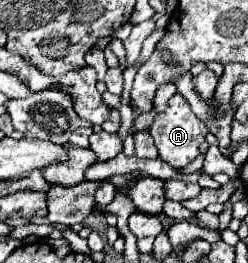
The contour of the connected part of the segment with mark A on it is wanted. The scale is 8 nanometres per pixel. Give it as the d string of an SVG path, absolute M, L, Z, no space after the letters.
M177 93L169 99L169 105L165 109L165 113L155 115L155 121L149 129L149 133L155 139L155 147L159 149L159 157L173 165L173 167L187 167L197 155L199 155L199 145L205 141L205 135L209 133L207 127L195 117L195 113L191 113L191 107L187 105L187 101Z

